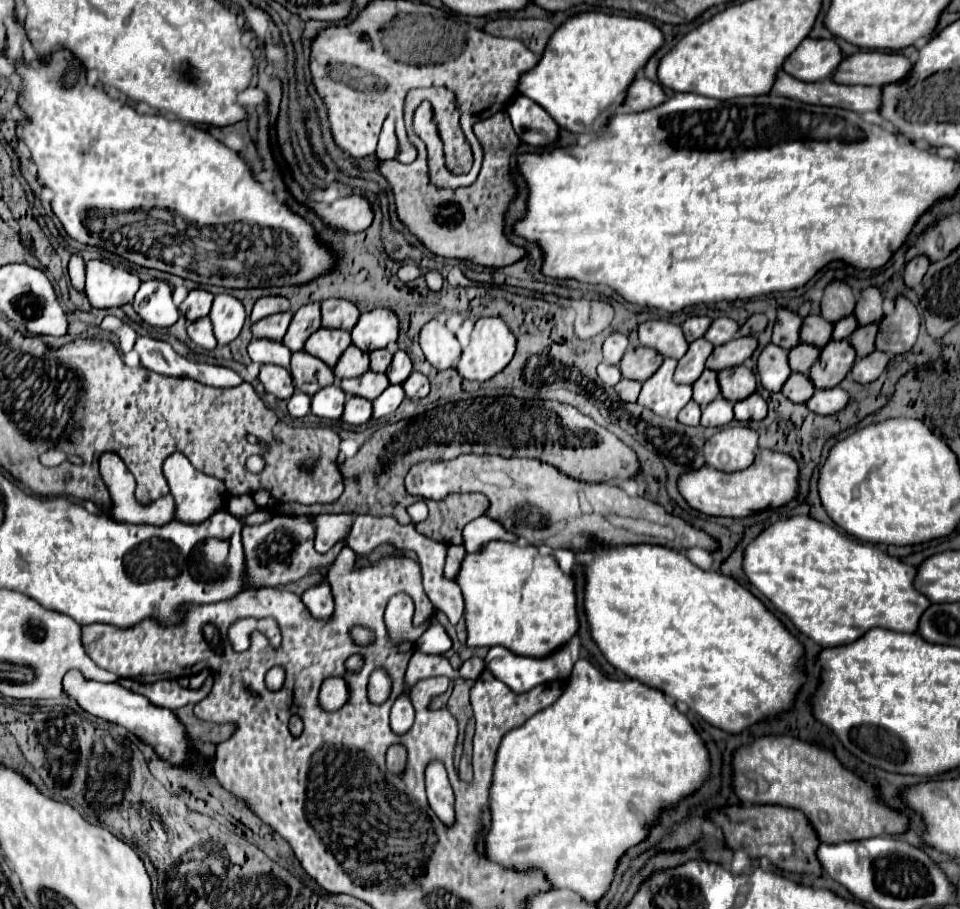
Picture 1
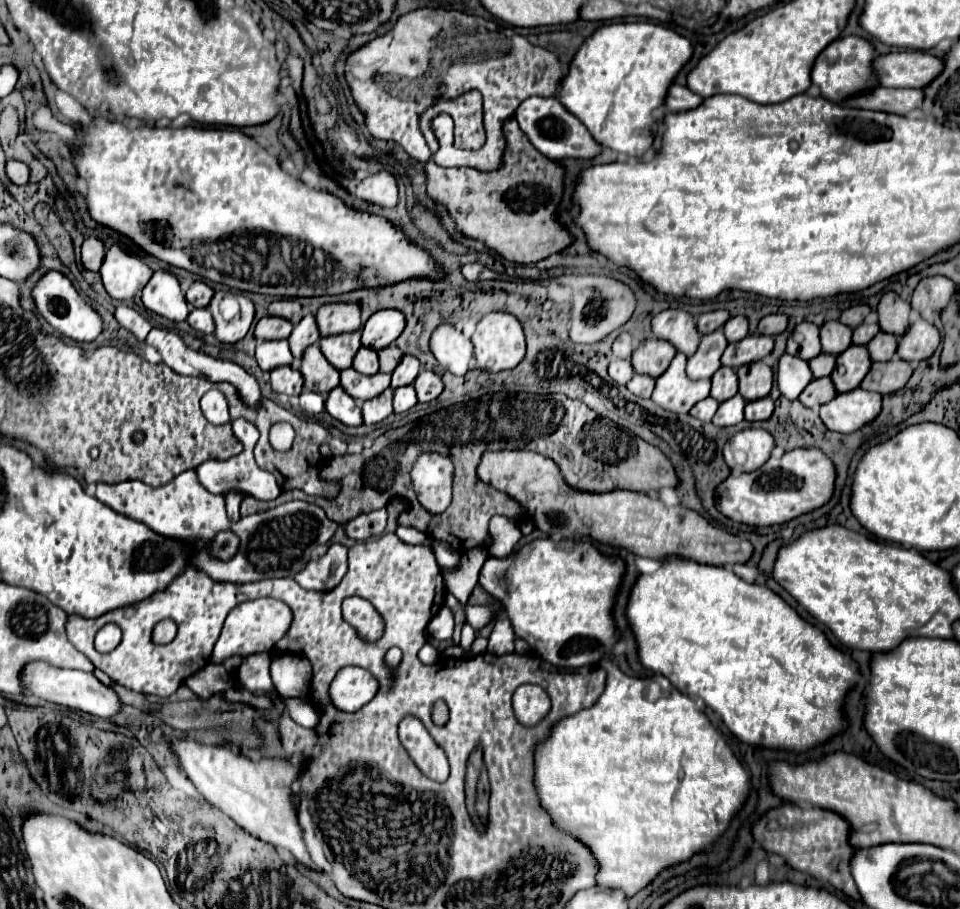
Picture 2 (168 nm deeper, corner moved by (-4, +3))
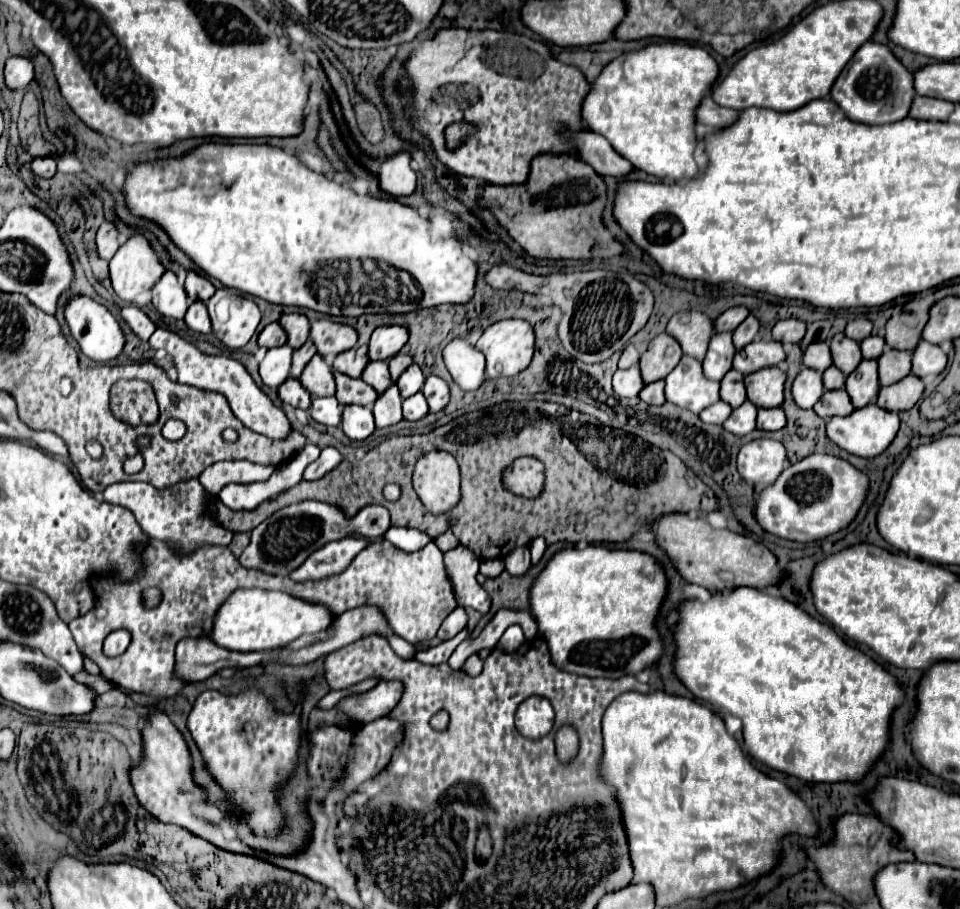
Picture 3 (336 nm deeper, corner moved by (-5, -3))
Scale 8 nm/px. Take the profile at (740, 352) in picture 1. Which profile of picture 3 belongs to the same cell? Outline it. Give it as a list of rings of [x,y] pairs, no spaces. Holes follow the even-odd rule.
[[[750,342],[748,346],[744,346],[744,350],[734,354],[734,370],[742,372],[742,374],[752,374],[756,370],[762,368],[770,368],[776,366],[778,362],[782,362],[786,358],[782,344],[780,342]]]

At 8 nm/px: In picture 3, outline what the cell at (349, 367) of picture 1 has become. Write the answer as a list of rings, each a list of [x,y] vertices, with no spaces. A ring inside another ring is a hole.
[[[378,360],[378,362],[368,362],[368,366],[364,368],[364,374],[362,374],[362,380],[366,384],[370,384],[378,394],[382,394],[390,384],[390,376],[388,376],[388,364]]]

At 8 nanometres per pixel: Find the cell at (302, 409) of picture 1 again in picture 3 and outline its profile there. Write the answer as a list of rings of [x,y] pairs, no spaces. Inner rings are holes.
[[[334,396],[330,398],[314,398],[310,406],[310,416],[326,426],[340,426],[342,416],[342,404]]]

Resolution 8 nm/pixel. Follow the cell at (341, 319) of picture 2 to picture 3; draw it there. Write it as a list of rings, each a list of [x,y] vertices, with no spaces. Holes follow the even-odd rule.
[[[318,320],[310,328],[310,338],[322,356],[336,356],[350,350],[358,342],[356,330],[346,324],[336,324],[330,320]]]

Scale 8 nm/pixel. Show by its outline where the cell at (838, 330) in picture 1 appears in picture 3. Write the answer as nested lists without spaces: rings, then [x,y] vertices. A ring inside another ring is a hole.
[[[868,336],[868,338],[864,338],[864,342],[860,342],[860,348],[862,348],[862,356],[864,358],[876,360],[882,354],[882,350],[884,350],[884,338]]]

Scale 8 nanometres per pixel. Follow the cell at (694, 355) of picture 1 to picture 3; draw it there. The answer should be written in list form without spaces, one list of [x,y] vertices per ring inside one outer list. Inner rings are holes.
[[[720,332],[710,338],[706,358],[702,362],[704,376],[710,380],[722,380],[724,374],[732,368],[732,356],[736,348],[732,344],[732,332]]]

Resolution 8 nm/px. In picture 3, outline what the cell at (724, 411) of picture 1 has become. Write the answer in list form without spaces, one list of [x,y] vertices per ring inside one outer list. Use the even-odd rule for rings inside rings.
[[[744,402],[742,406],[738,406],[736,410],[732,410],[730,418],[722,424],[724,430],[732,432],[732,434],[738,434],[738,436],[744,436],[748,432],[752,432],[756,428],[756,406],[752,406],[752,402]]]

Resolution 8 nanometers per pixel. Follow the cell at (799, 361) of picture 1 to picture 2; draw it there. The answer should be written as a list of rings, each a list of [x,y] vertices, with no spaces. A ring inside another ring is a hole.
[[[819,354],[819,358],[811,360],[811,372],[815,378],[825,378],[831,376],[835,370],[835,356],[827,356],[827,354]]]

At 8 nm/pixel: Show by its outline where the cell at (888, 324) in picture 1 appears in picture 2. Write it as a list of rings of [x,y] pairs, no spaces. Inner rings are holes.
[[[917,320],[911,324],[907,334],[901,338],[899,344],[899,358],[907,362],[921,362],[933,356],[937,346],[941,344],[941,334],[935,326],[931,326],[927,320]]]

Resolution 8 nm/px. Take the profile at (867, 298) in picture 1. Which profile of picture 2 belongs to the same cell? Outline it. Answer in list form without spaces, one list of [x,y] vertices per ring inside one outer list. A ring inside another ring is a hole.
[[[895,292],[885,294],[877,308],[881,330],[895,336],[903,336],[909,328],[909,312],[911,312],[911,306],[907,300],[903,300],[901,296],[895,296]],[[895,302],[897,302],[897,312],[895,312]]]

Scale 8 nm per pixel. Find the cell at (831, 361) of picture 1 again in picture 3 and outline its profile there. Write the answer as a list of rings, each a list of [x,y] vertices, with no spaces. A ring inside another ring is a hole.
[[[862,360],[860,366],[846,376],[846,392],[854,404],[854,408],[862,408],[876,400],[880,382],[878,382],[878,370],[876,360]]]

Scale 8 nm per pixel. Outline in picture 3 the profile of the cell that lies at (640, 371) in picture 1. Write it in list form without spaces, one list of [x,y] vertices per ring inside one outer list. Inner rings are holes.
[[[668,334],[656,336],[648,344],[648,350],[640,356],[642,380],[648,384],[666,378],[678,366],[680,356],[682,356],[680,344],[672,336]]]

